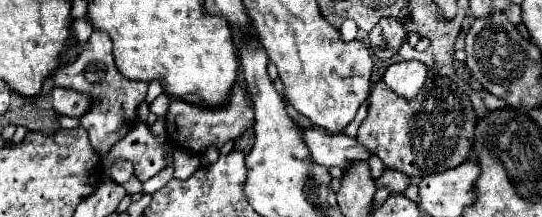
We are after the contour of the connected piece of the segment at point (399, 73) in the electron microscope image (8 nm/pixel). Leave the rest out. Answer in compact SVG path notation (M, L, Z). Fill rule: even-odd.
M417 60L391 64L383 76L385 84L393 92L399 92L399 96L405 96L405 98L415 98L425 78L427 78L427 68L423 62L417 62Z

